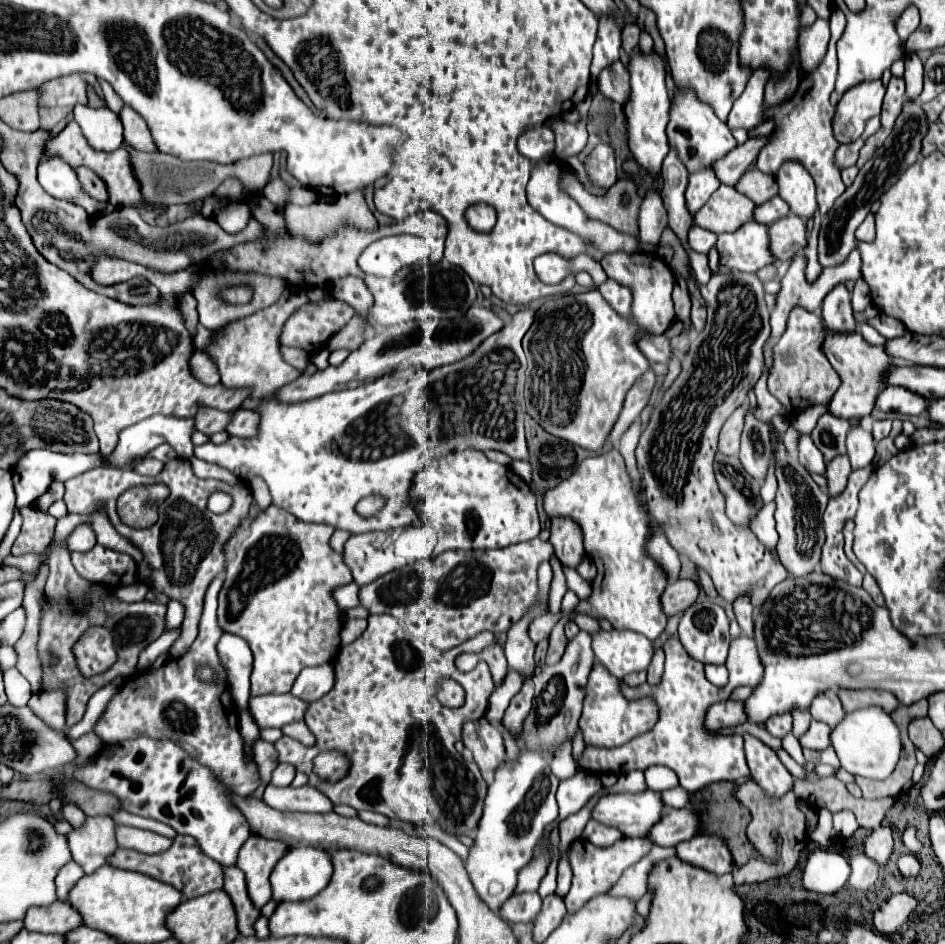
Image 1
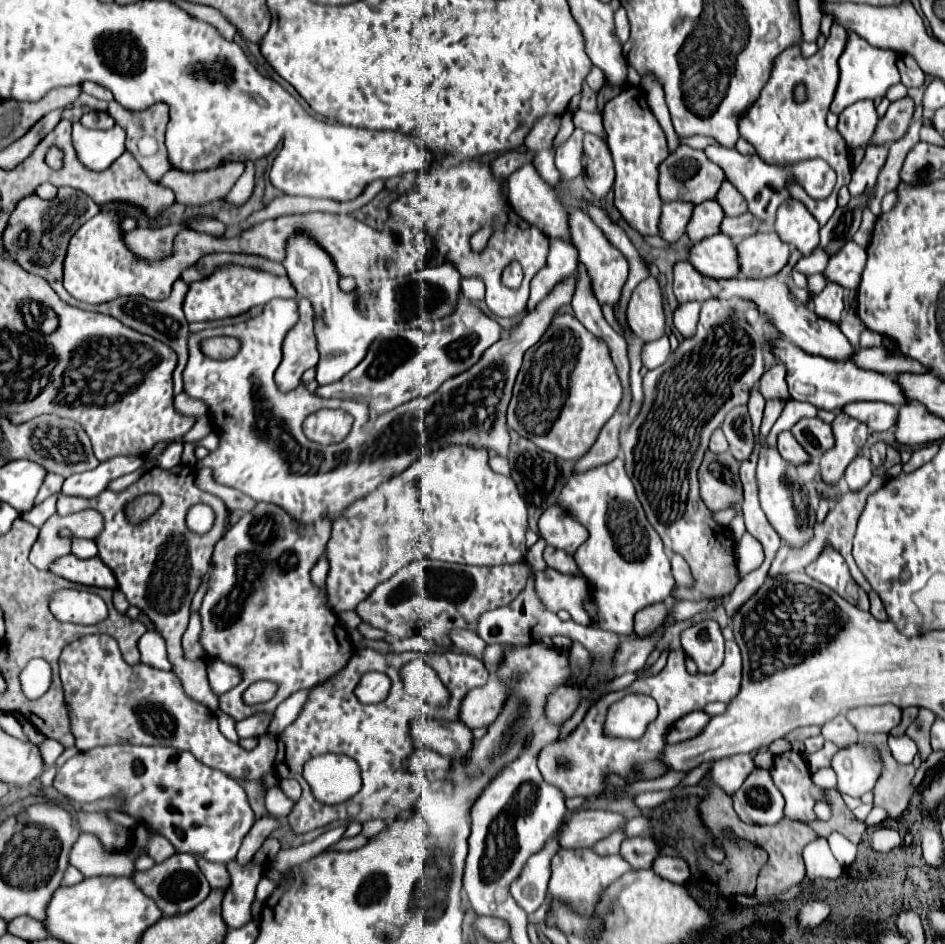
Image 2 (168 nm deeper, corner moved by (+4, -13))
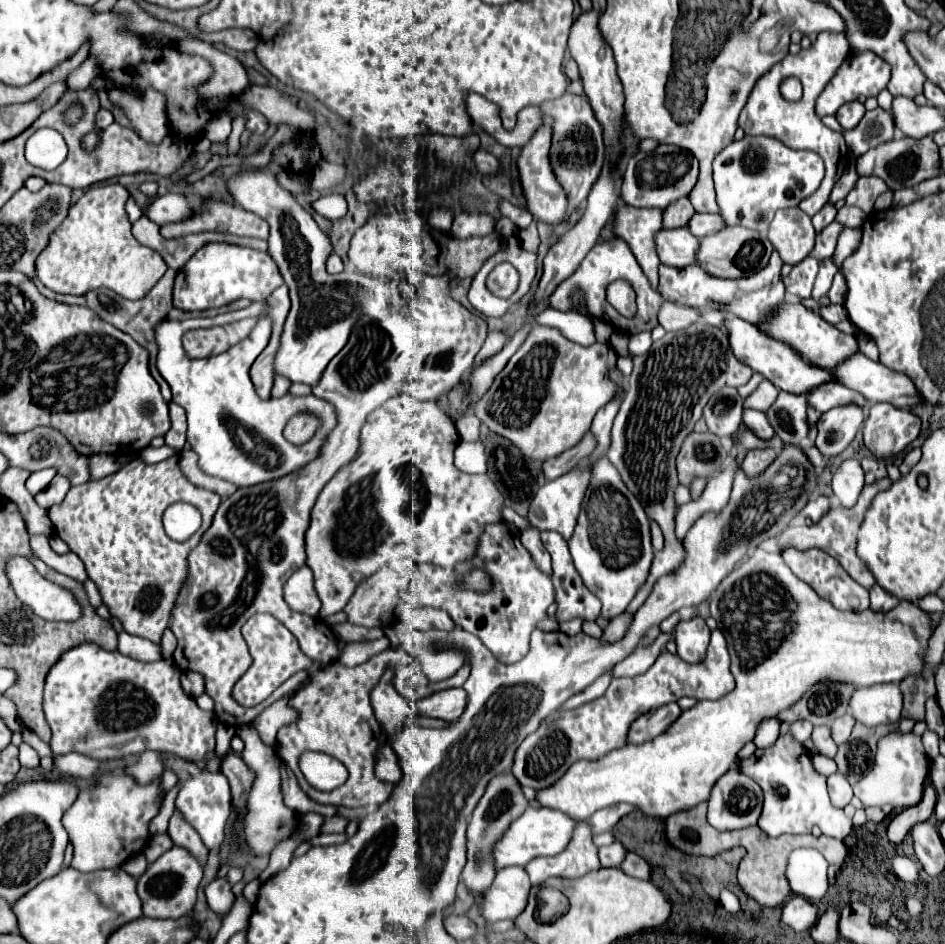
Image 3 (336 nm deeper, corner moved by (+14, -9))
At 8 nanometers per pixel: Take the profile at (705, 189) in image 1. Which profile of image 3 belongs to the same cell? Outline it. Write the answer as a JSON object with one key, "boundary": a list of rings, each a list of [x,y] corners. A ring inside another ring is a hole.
{"boundary":[[[618,205],[612,219],[612,233],[624,239],[642,267],[655,290],[658,287],[658,265],[654,235],[662,229],[662,209],[634,209],[628,205]]]}

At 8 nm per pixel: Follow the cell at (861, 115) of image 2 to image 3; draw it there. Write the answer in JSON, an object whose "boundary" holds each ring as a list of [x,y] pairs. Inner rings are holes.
{"boundary":[[[852,101],[852,103],[846,103],[846,105],[842,105],[842,107],[838,109],[836,119],[838,119],[838,123],[840,123],[844,129],[854,129],[856,123],[860,123],[860,119],[862,119],[864,113],[866,113],[864,105],[862,105],[860,101]]]}

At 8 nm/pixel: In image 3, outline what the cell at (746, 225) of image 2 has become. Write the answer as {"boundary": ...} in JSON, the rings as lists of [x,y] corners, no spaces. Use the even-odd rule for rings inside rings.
{"boundary":[[[696,213],[690,221],[688,221],[688,229],[692,231],[692,235],[696,235],[698,239],[712,235],[716,231],[720,231],[724,227],[722,217],[718,213]]]}

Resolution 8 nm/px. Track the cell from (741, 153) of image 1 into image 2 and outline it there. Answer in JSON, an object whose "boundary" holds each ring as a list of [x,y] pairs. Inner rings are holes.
{"boundary":[[[682,143],[674,153],[668,155],[666,161],[662,161],[658,191],[660,191],[662,201],[702,203],[706,199],[714,199],[724,181],[726,181],[726,173],[716,163],[706,159],[700,149],[692,149]]]}

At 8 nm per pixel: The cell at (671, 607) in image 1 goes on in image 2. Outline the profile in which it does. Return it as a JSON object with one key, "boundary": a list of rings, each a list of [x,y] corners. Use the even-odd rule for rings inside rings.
{"boundary":[[[654,603],[650,607],[646,607],[644,611],[638,611],[638,615],[634,617],[634,631],[638,637],[648,637],[654,631],[658,631],[660,627],[664,627],[666,619],[668,619],[670,609],[666,607],[666,603]]]}

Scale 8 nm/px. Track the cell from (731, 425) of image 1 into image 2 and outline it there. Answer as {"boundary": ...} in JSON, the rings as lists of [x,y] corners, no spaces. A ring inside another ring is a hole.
{"boundary":[[[722,429],[714,431],[714,435],[712,435],[712,439],[710,439],[710,451],[714,451],[714,453],[724,453],[724,451],[728,451],[728,443],[726,443],[726,437],[724,437]]]}

